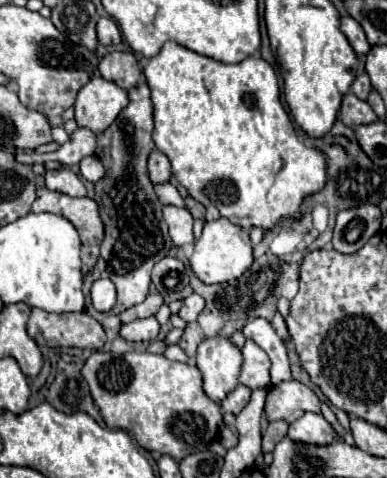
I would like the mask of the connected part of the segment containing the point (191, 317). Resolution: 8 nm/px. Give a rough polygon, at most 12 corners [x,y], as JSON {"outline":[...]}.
{"outline":[[192,293],[182,299],[178,317],[196,321],[204,309],[204,299]]}

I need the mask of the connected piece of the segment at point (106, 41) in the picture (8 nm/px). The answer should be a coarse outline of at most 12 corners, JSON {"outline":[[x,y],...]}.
{"outline":[[110,17],[96,25],[98,43],[118,45],[122,41],[118,25]]}

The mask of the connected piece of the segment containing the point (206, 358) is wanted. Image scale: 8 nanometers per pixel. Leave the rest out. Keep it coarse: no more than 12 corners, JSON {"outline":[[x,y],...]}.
{"outline":[[226,337],[198,347],[204,391],[220,401],[238,385],[242,351]]}

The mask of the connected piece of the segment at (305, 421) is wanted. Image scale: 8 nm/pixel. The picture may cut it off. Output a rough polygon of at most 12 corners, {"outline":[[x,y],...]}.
{"outline":[[304,413],[288,429],[288,439],[330,445],[334,427],[318,413]]}

